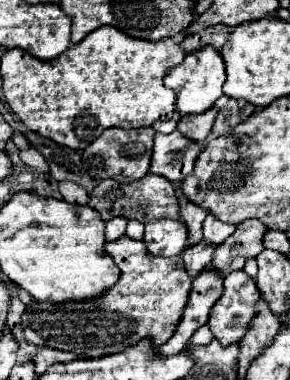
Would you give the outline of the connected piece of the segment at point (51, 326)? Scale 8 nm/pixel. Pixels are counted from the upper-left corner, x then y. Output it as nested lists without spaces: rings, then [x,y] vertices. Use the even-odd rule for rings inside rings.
[[[122,236],[106,244],[106,254],[120,268],[120,280],[104,294],[78,302],[34,302],[22,314],[24,338],[36,346],[74,352],[80,358],[98,358],[134,346],[142,338],[150,338],[158,348],[178,326],[178,318],[186,308],[192,280],[186,274],[184,262],[176,258],[152,258],[146,254],[146,244]]]

